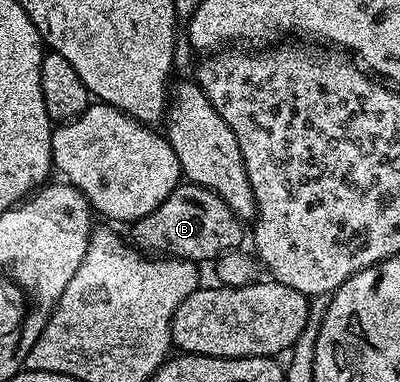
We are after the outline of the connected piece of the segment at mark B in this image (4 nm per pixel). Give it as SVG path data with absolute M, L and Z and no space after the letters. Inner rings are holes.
M181 183L149 215L145 215L130 226L130 240L140 250L151 255L179 257L182 261L196 263L214 262L226 253L238 250L243 241L244 222L213 191L200 185Z

